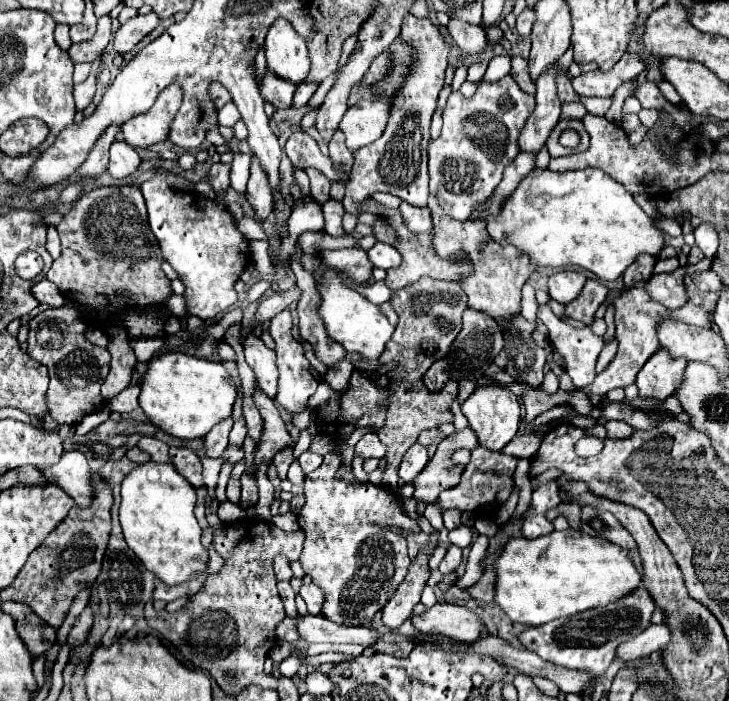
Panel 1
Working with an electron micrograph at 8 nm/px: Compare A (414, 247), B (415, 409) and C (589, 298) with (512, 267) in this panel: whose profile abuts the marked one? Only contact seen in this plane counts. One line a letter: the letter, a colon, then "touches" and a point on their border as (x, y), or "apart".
A: touches (436, 251)
B: touches (466, 294)
C: apart

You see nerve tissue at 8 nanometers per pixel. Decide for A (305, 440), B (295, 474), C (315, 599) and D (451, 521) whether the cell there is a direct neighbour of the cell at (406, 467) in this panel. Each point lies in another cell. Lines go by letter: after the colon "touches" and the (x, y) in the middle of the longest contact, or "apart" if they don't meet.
A: apart
B: apart
C: apart
D: apart

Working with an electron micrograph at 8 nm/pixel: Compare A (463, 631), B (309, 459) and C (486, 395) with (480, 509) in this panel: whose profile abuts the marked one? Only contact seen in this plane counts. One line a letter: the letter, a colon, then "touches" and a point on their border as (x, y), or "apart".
A: apart
B: apart
C: touches (490, 449)

